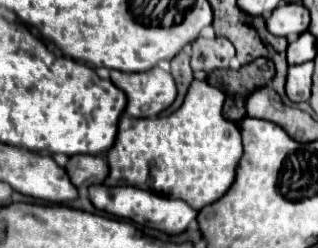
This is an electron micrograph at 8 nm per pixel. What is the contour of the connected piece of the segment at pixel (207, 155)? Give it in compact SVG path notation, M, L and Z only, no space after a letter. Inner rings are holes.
M194 80L188 88L184 104L172 112L170 116L153 118L132 118L120 116L118 136L114 146L108 150L108 186L136 186L148 192L156 192L160 196L180 198L186 204L192 204L196 210L216 202L234 182L236 164L242 156L242 138L234 122L222 118L224 94L200 80ZM228 146L236 146L236 158L232 158L232 150Z

